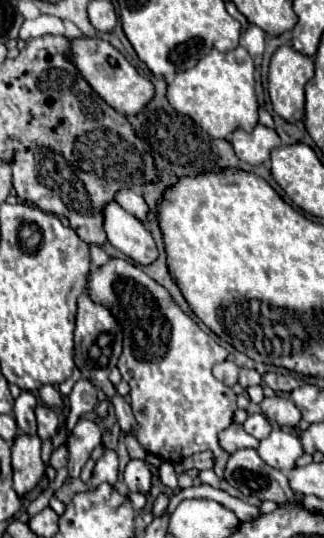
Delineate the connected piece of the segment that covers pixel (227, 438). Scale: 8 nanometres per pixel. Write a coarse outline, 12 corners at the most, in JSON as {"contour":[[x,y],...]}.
{"contour":[[230,424],[218,436],[228,454],[258,448],[258,440],[240,424]]}

